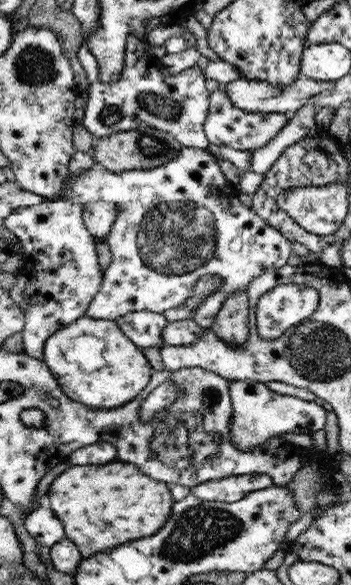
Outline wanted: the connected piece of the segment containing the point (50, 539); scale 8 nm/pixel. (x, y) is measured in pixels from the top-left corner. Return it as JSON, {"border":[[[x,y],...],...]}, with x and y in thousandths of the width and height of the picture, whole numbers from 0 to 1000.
{"border":[[[131,860],[108,872],[80,879],[68,889],[68,897],[111,932],[148,935],[185,920],[177,892],[151,880]]]}

